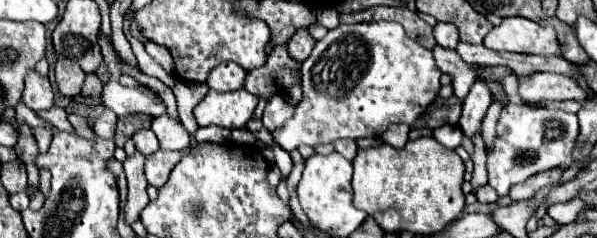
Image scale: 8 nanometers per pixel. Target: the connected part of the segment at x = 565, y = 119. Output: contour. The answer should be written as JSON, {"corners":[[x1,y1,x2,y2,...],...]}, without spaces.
{"corners":[[516,77,512,83,504,85,508,105,502,109,496,129,496,143,488,155,488,185,498,191,500,197,508,195,510,187,526,181,530,175,560,167,568,169,572,165,572,149,578,137,578,117,560,109,532,109,516,93]]}

